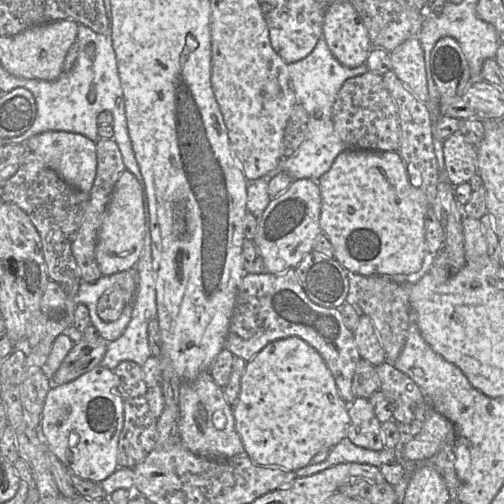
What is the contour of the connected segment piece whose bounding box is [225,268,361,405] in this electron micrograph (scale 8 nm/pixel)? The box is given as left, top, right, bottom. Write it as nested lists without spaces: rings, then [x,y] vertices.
[[[295,268],[281,274],[244,274],[238,289],[225,348],[235,357],[249,362],[268,343],[289,336],[300,337],[321,355],[335,379],[341,397],[350,405],[356,398],[352,381],[361,355],[355,343],[354,332],[344,323],[340,309],[314,303],[301,286]]]

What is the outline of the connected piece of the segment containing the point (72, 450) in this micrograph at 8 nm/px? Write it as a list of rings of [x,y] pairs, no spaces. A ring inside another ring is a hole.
[[[101,365],[68,383],[50,384],[41,431],[51,451],[72,475],[100,483],[119,468],[118,442],[124,426],[124,399],[118,386],[116,374]]]

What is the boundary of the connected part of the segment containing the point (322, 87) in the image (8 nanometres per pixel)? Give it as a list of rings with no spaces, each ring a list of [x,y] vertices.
[[[323,37],[313,51],[304,59],[288,64],[291,87],[300,103],[308,113],[305,138],[296,152],[284,158],[281,168],[293,179],[308,178],[318,181],[332,166],[336,157],[347,149],[334,128],[332,109],[336,96],[347,79],[362,75],[368,71],[366,64],[355,68],[342,65],[330,51]]]

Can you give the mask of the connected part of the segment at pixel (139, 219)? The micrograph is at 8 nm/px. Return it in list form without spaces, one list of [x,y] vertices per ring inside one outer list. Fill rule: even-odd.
[[[125,169],[116,182],[97,235],[95,257],[102,275],[112,275],[136,266],[144,246],[145,230],[142,190],[136,177]]]

